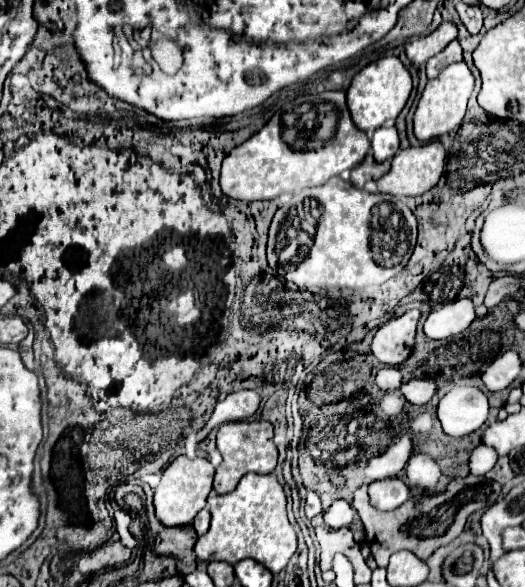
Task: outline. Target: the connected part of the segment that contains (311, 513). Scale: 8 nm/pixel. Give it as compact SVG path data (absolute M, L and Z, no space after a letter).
M308 492L306 498L306 506L304 506L305 514L308 518L312 519L323 513L322 506L320 506L320 498L314 492Z

